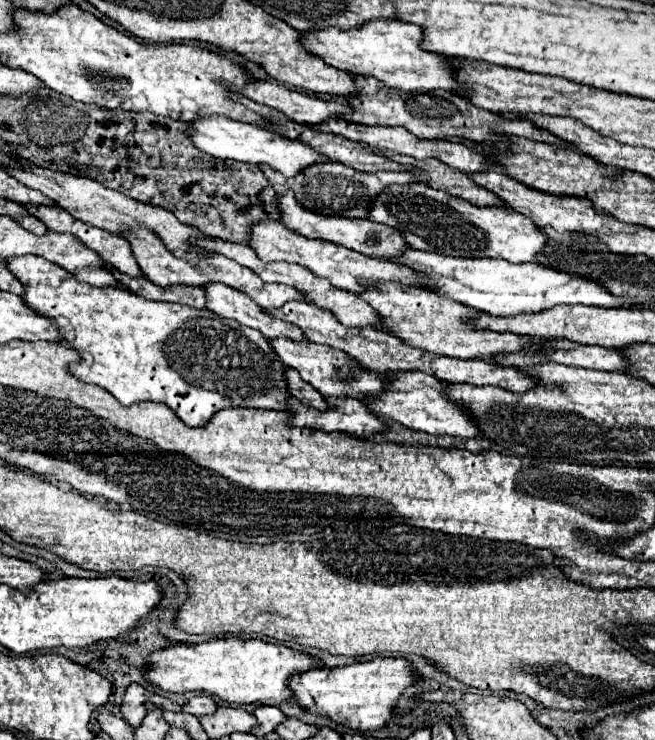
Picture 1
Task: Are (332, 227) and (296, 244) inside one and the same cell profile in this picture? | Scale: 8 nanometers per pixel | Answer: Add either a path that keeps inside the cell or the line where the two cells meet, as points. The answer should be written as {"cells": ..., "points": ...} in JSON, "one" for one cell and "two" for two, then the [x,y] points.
{"cells":"two","points":[[281,222],[283,222],[287,229],[300,233],[307,239],[330,241],[331,243],[353,249],[353,251],[362,253],[367,257],[377,259]]}

